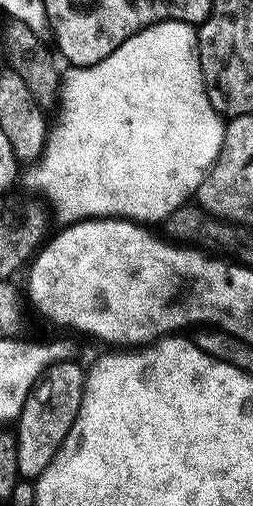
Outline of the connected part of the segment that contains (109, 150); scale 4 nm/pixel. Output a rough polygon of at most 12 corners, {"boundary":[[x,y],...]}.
{"boundary":[[163,20],[61,80],[28,182],[63,222],[166,221],[225,120]]}

